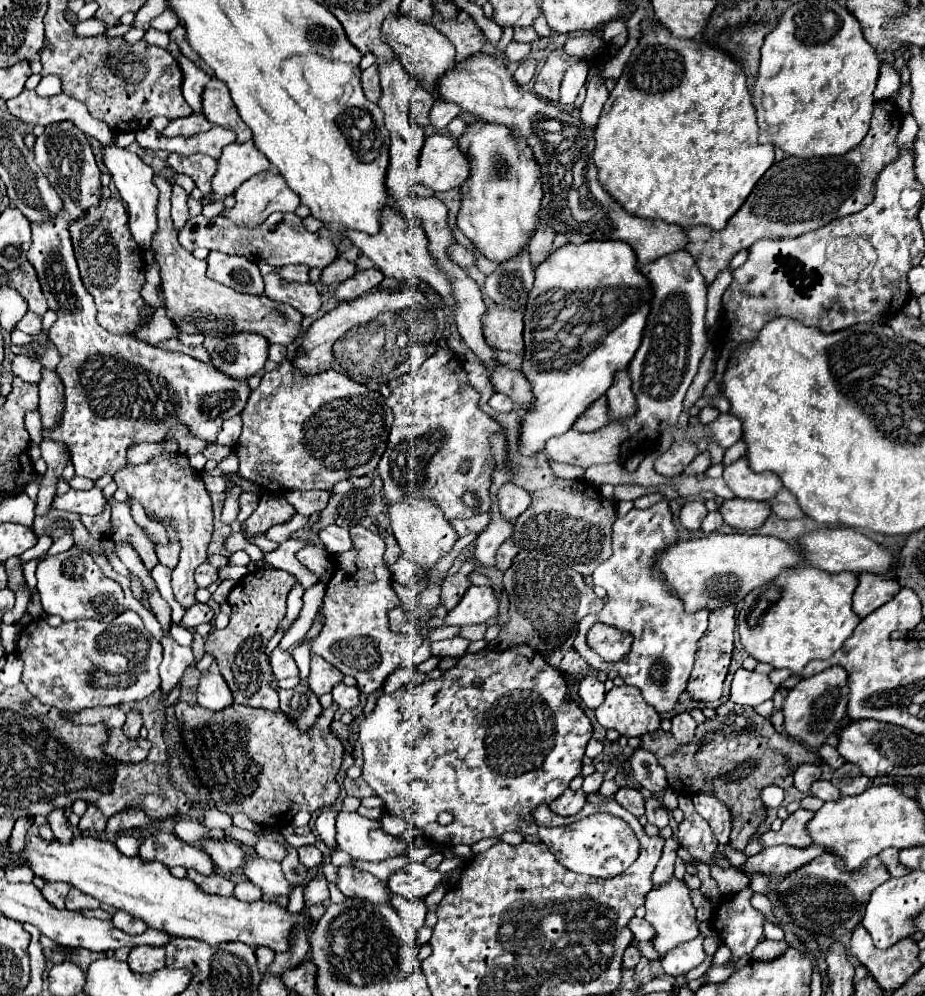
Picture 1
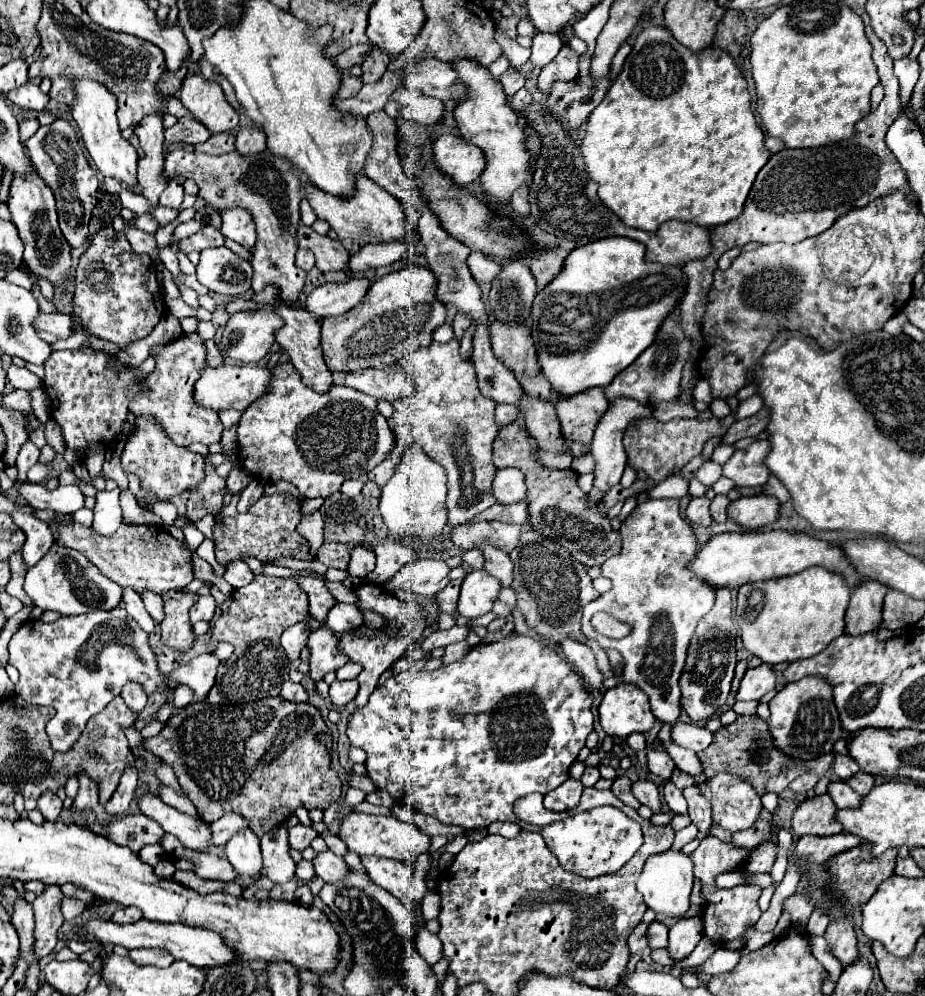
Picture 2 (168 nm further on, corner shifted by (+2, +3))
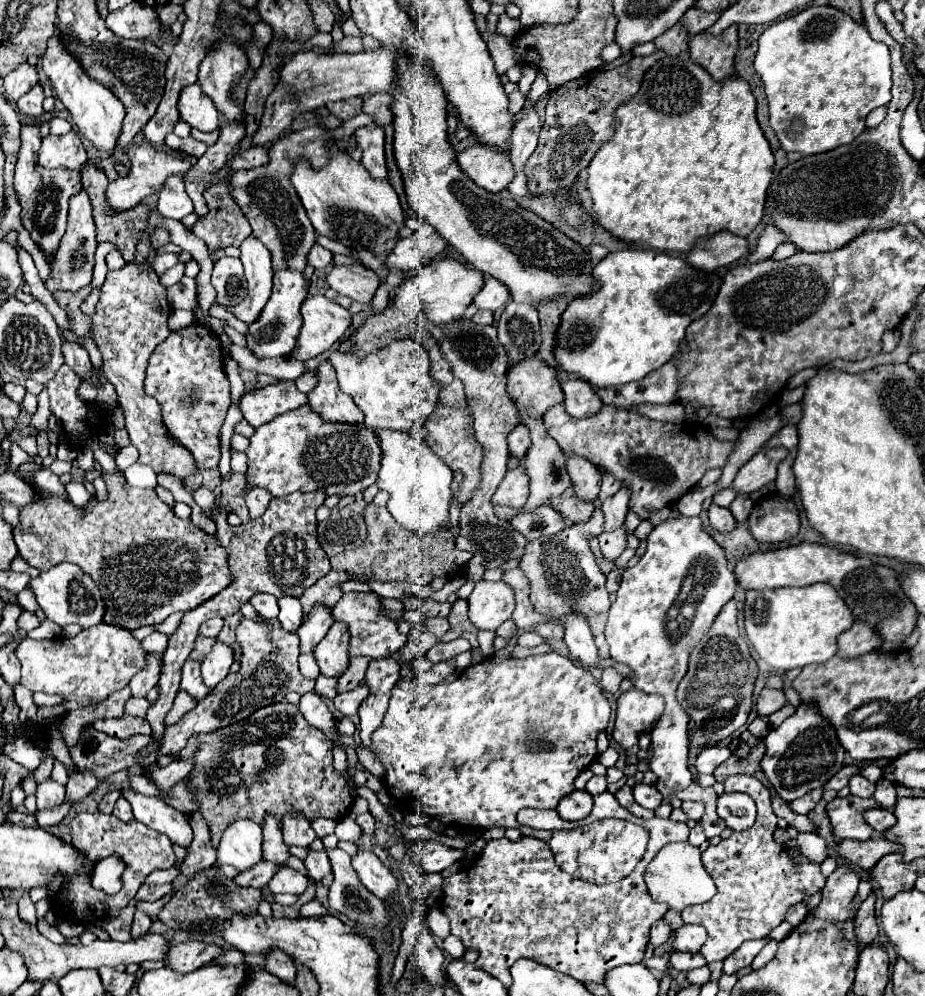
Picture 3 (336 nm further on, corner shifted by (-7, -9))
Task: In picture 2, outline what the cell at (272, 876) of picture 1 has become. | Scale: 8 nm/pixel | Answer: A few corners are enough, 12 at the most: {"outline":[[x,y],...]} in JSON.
{"outline":[[242,828],[224,844],[240,876],[260,874],[260,840]]}

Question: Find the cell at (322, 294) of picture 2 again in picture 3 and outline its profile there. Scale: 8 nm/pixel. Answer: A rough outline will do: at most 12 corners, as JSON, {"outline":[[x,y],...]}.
{"outline":[[325,296],[301,306],[293,356],[301,362],[333,348],[351,312]]}

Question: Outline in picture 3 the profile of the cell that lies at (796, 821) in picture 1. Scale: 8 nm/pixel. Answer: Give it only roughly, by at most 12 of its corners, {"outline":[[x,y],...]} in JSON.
{"outline":[[853,794],[829,802],[837,840],[869,840],[873,828],[861,810],[877,806]]}

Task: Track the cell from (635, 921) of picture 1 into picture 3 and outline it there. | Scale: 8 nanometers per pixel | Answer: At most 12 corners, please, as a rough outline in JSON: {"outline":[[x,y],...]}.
{"outline":[[673,950],[669,964],[677,972],[705,966],[697,954]]}

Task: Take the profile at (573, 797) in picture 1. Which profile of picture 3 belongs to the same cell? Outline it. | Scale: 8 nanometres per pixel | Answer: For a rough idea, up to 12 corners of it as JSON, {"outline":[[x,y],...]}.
{"outline":[[573,790],[559,802],[563,820],[583,820],[593,808],[591,794]]}

